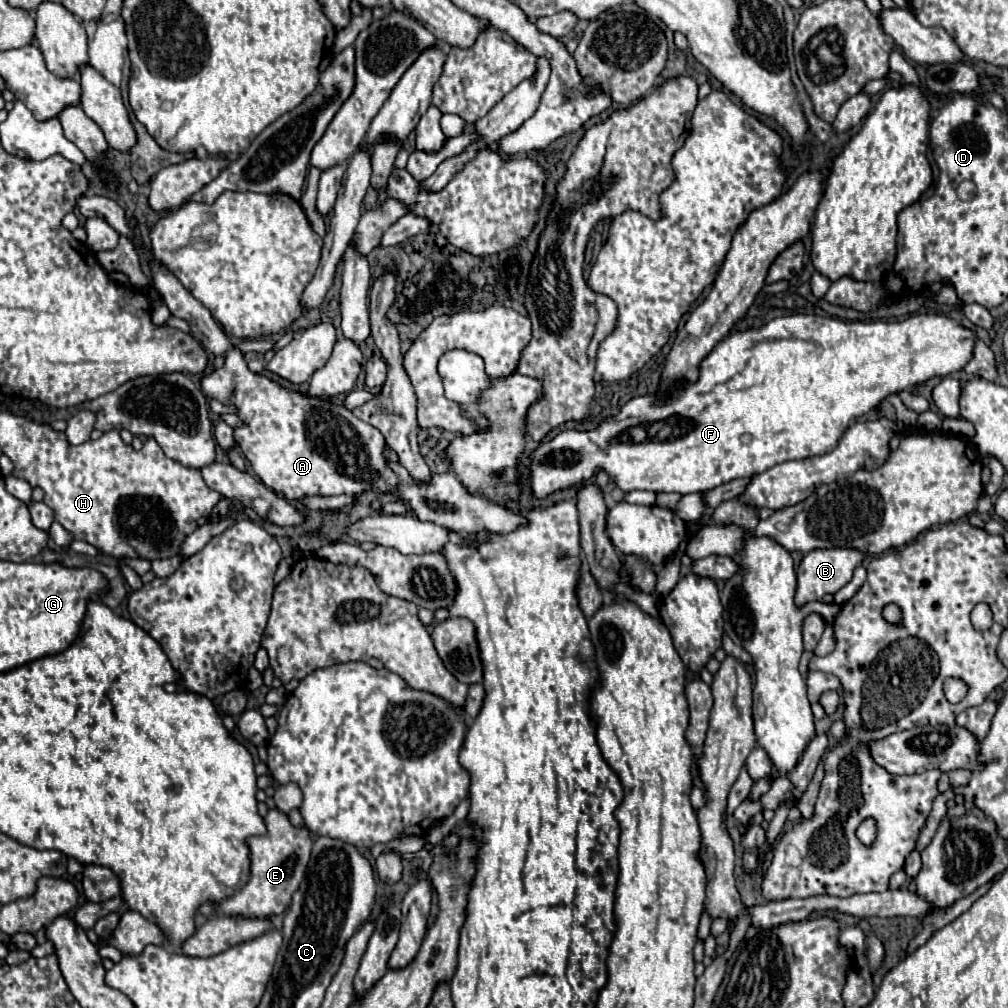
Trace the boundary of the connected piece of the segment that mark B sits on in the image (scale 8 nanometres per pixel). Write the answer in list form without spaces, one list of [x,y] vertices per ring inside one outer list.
[[[829,548],[829,550],[813,550],[809,552],[799,568],[797,568],[797,594],[795,594],[795,604],[805,606],[809,602],[821,600],[825,594],[835,594],[839,592],[853,576],[853,570],[857,564],[863,562],[863,554],[853,550],[853,548]]]

